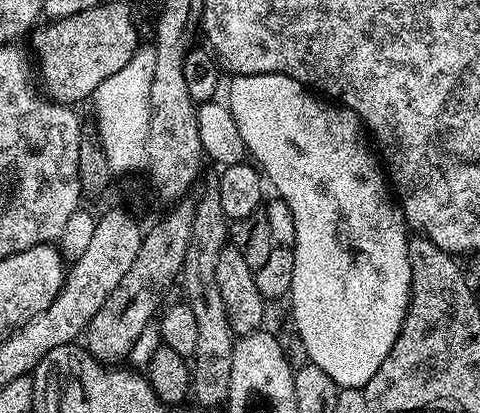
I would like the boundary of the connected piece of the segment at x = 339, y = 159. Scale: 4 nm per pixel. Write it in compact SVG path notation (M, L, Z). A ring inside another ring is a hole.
M264 73L263 75L237 75L232 79L234 81L229 85L227 104L235 119L235 127L239 127L239 133L243 135L248 154L263 170L268 184L270 181L277 188L276 196L283 198L291 207L291 215L295 215L295 239L291 246L295 259L295 275L291 279L288 300L293 301L293 325L297 328L297 337L301 340L306 355L309 356L306 358L315 367L323 367L323 371L327 371L327 375L331 375L331 379L337 386L341 389L364 390L371 375L375 375L375 371L379 371L379 363L383 363L383 359L387 359L387 355L399 335L405 312L409 306L409 288L411 287L407 222L398 202L391 196L391 185L383 172L382 162L370 146L370 150L365 146L367 133L360 119L355 115L355 111L346 109L340 103L330 103L328 100L314 95L306 86L300 85L298 81L291 79L288 75Z

